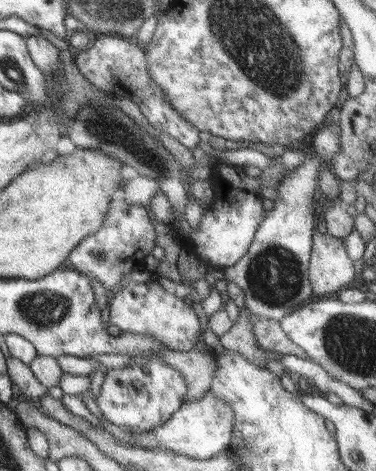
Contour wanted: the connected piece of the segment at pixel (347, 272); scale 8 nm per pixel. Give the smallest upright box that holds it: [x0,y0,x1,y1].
[309,232,355,298]

